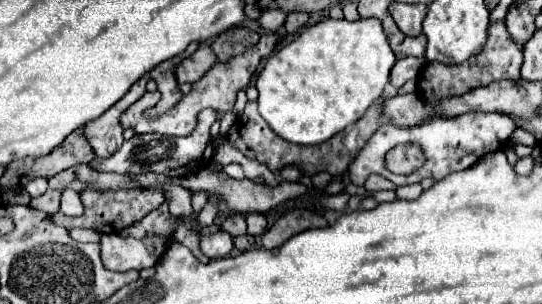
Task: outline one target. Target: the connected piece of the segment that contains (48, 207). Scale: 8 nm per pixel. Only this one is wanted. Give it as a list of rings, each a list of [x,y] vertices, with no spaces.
[[[47,190],[43,196],[33,198],[31,206],[47,214],[55,214],[59,210],[59,198],[61,198],[61,190]]]

